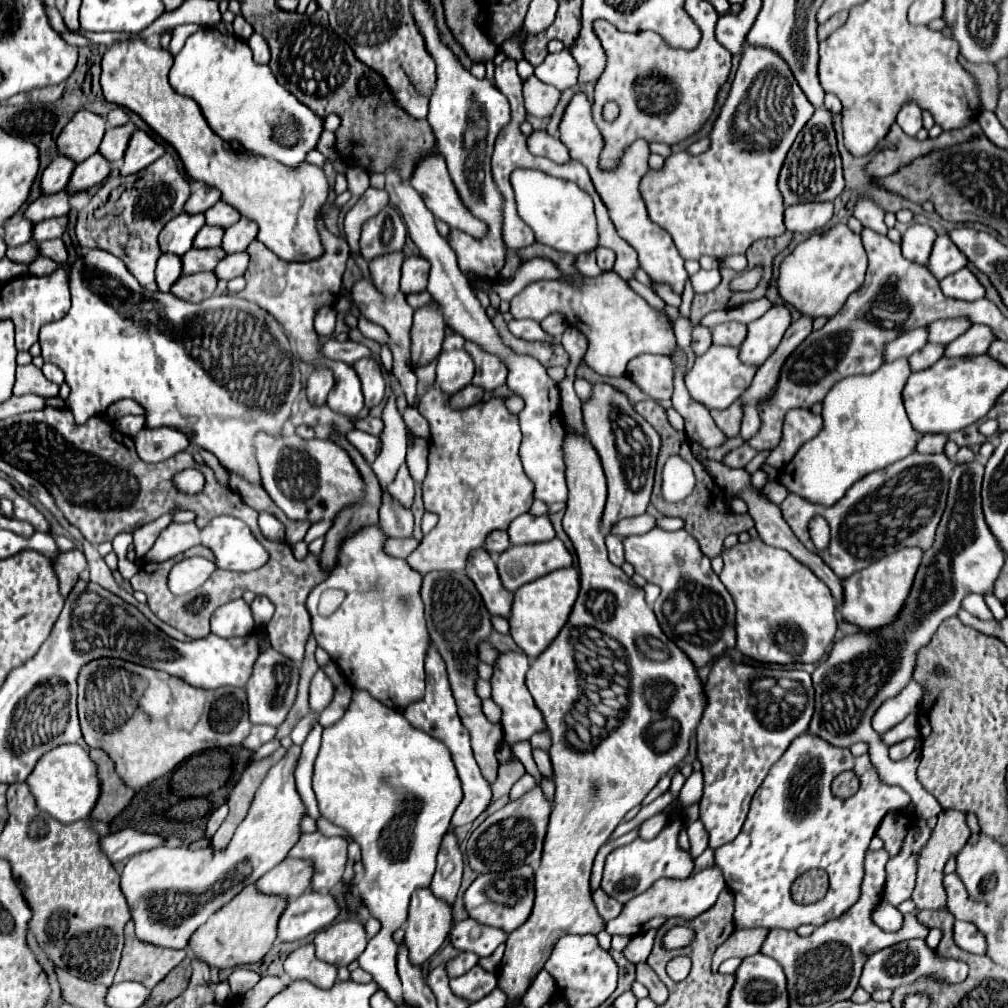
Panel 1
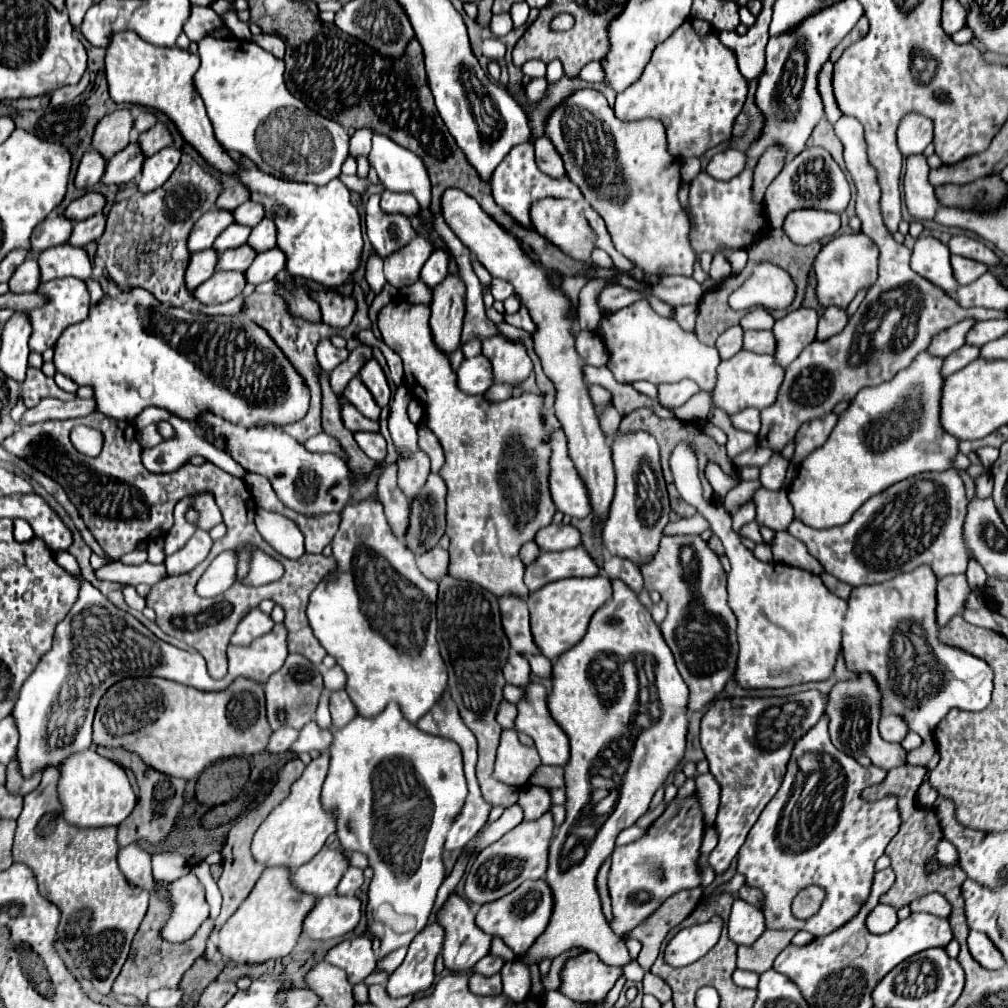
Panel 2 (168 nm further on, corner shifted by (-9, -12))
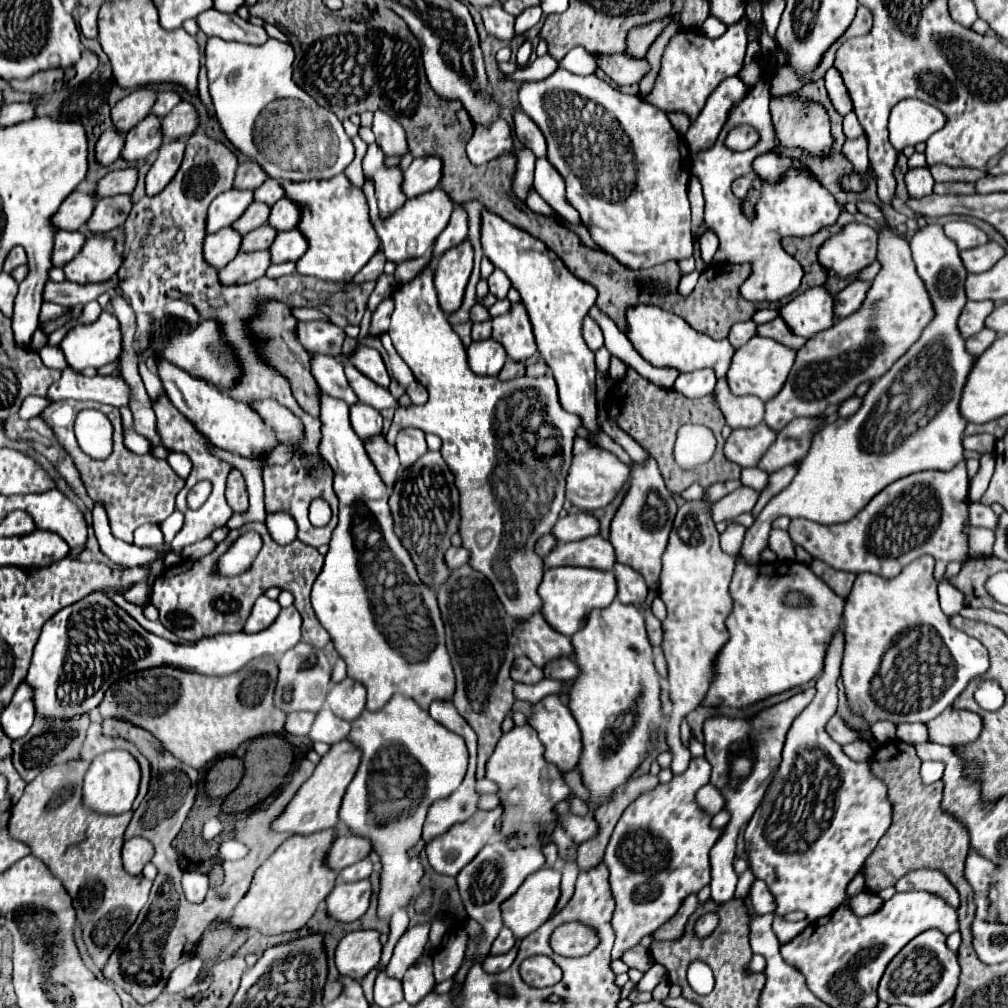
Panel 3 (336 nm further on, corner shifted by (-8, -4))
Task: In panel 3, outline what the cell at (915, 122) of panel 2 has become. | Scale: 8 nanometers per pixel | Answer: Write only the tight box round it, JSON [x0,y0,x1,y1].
[889,98,945,152]

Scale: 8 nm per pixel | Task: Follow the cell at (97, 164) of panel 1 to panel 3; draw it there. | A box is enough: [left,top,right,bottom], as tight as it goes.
[121,116,161,162]

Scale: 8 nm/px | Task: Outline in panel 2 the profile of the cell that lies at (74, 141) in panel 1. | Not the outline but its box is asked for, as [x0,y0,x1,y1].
[94,108,134,158]

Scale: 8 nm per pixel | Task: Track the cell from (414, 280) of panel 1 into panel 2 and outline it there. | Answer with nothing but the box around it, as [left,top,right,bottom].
[420,248,446,288]

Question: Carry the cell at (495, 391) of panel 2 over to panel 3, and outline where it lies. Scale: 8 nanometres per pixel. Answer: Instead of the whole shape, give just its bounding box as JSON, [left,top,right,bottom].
[499,360,525,380]

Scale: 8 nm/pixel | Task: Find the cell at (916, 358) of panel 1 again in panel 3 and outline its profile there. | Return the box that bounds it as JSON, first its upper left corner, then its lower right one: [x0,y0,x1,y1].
[965,328,995,356]

